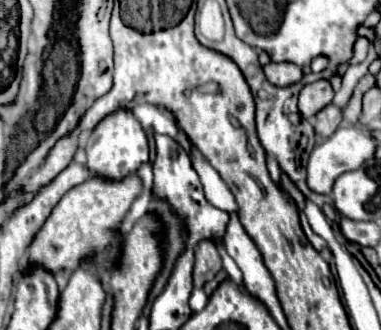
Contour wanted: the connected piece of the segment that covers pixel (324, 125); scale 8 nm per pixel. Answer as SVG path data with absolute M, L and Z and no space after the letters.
M327 105L323 107L317 115L315 115L315 135L319 139L327 139L335 133L335 129L341 125L341 109L335 105Z

